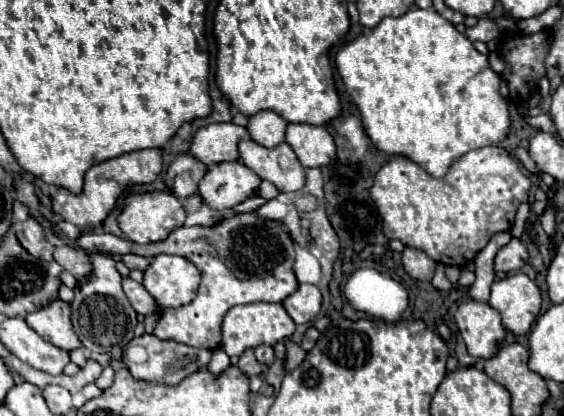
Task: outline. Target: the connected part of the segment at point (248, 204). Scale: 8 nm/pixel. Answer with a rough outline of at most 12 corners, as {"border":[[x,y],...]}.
{"border":[[253,195],[233,207],[235,213],[257,211],[265,199]]}

